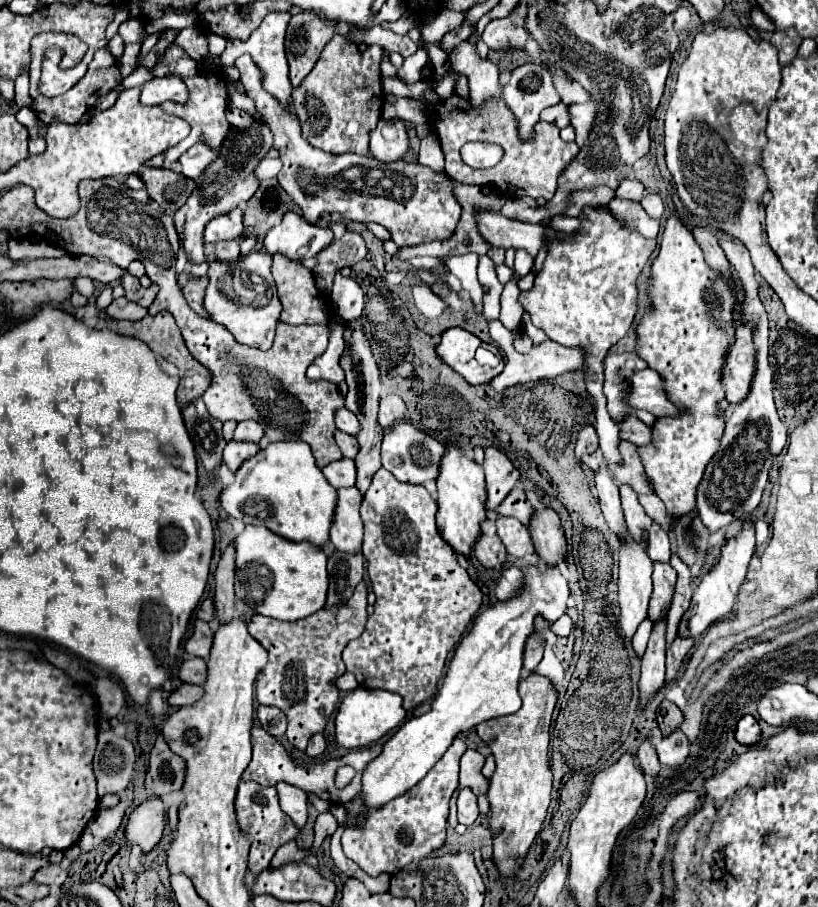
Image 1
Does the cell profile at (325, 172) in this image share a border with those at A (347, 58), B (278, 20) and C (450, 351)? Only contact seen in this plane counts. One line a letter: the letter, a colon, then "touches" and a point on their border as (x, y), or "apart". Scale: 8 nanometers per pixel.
A: touches (318, 147)
B: touches (261, 80)
C: apart

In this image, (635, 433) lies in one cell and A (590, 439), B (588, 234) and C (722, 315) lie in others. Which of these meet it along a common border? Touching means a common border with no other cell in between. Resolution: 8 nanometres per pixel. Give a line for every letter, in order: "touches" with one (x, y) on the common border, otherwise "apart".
A: apart
B: touches (620, 431)
C: touches (650, 439)

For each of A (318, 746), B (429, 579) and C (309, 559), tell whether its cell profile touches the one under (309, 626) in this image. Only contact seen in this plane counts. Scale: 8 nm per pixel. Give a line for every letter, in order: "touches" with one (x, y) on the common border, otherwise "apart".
A: touches (311, 737)
B: touches (350, 641)
C: touches (287, 620)

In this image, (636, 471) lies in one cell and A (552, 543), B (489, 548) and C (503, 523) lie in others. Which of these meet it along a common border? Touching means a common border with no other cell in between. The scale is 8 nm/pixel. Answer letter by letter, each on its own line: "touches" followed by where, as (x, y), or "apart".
A: apart
B: apart
C: apart

